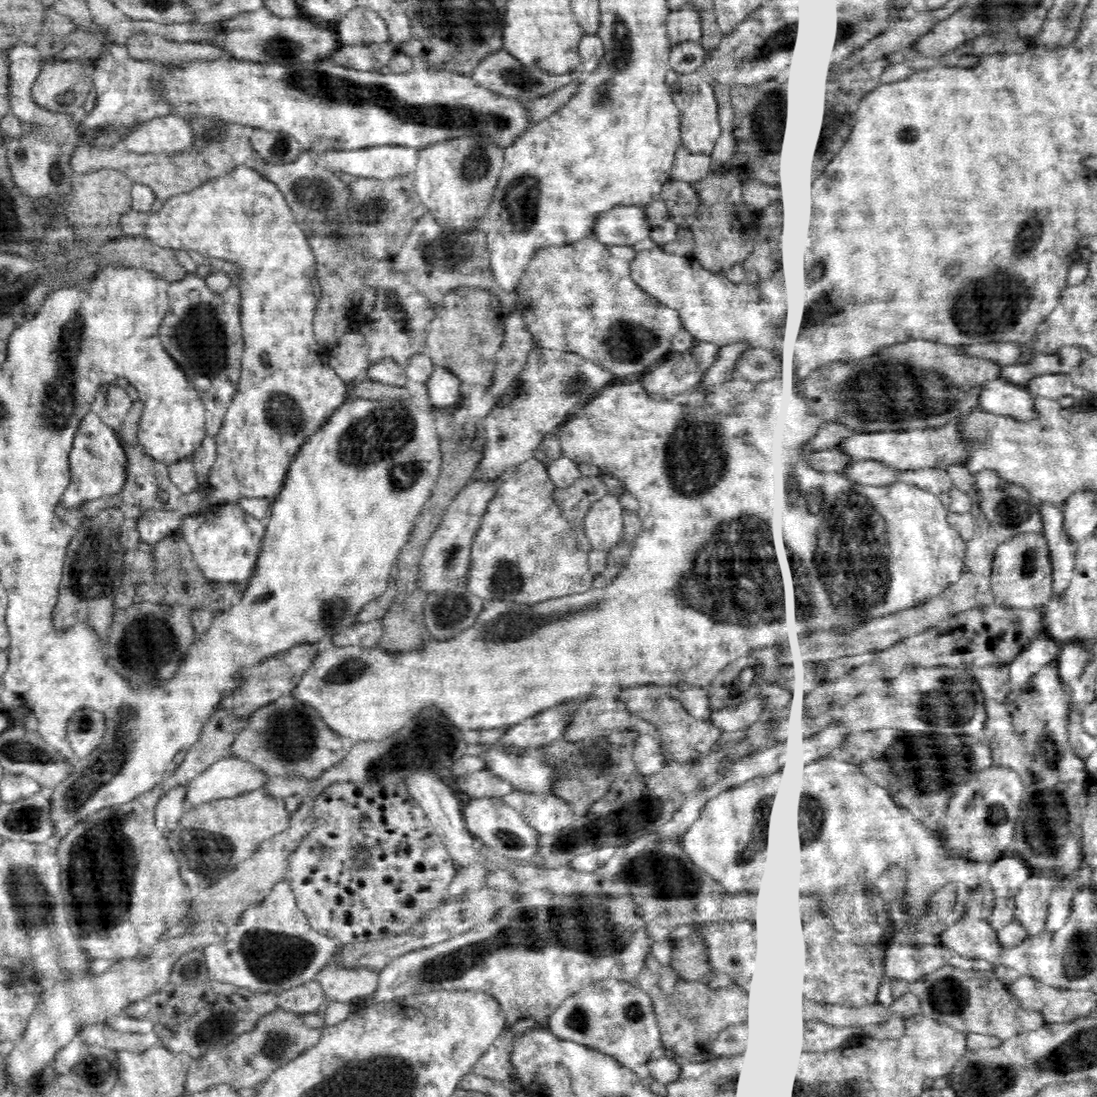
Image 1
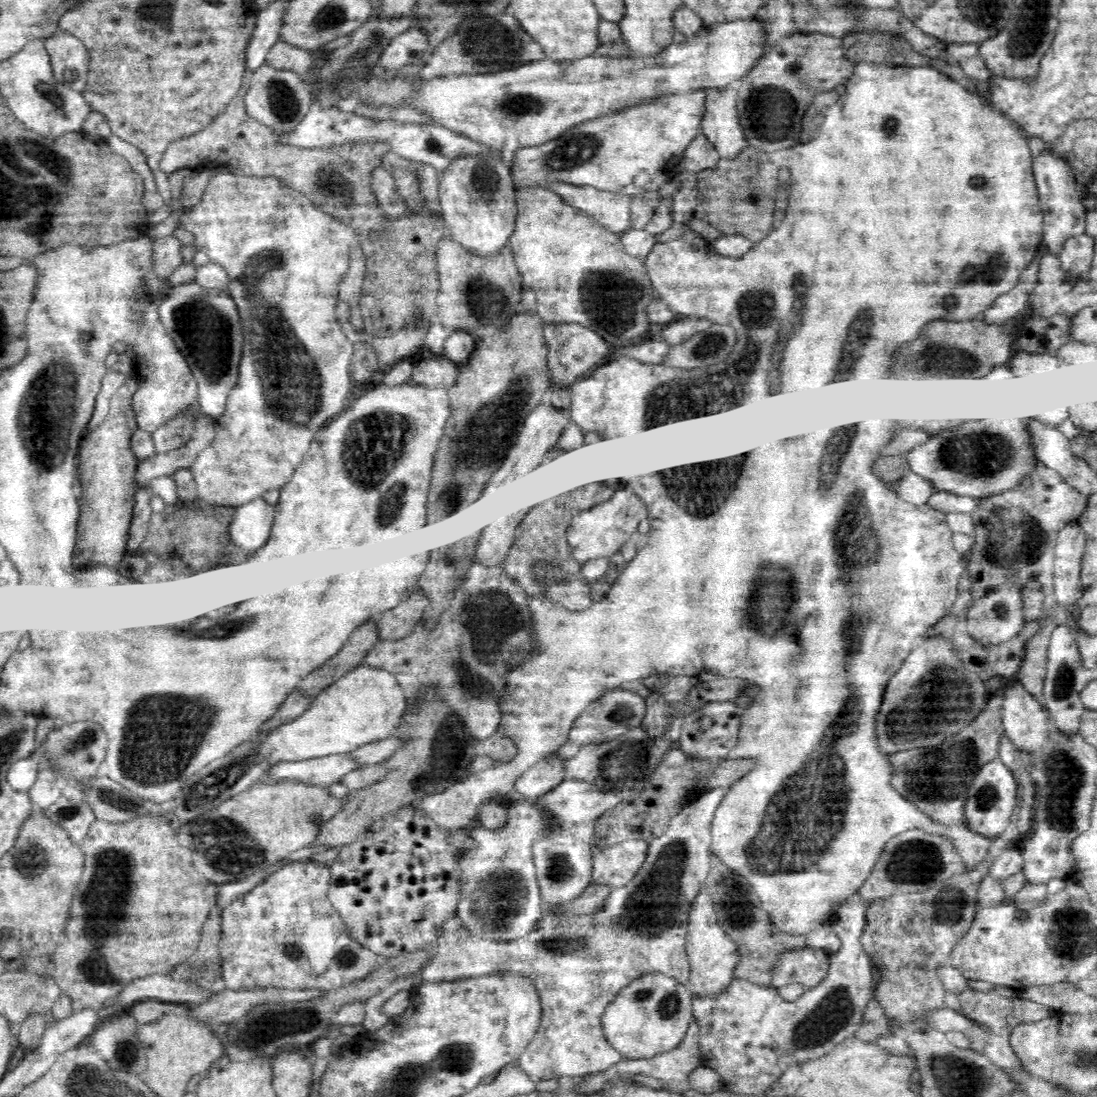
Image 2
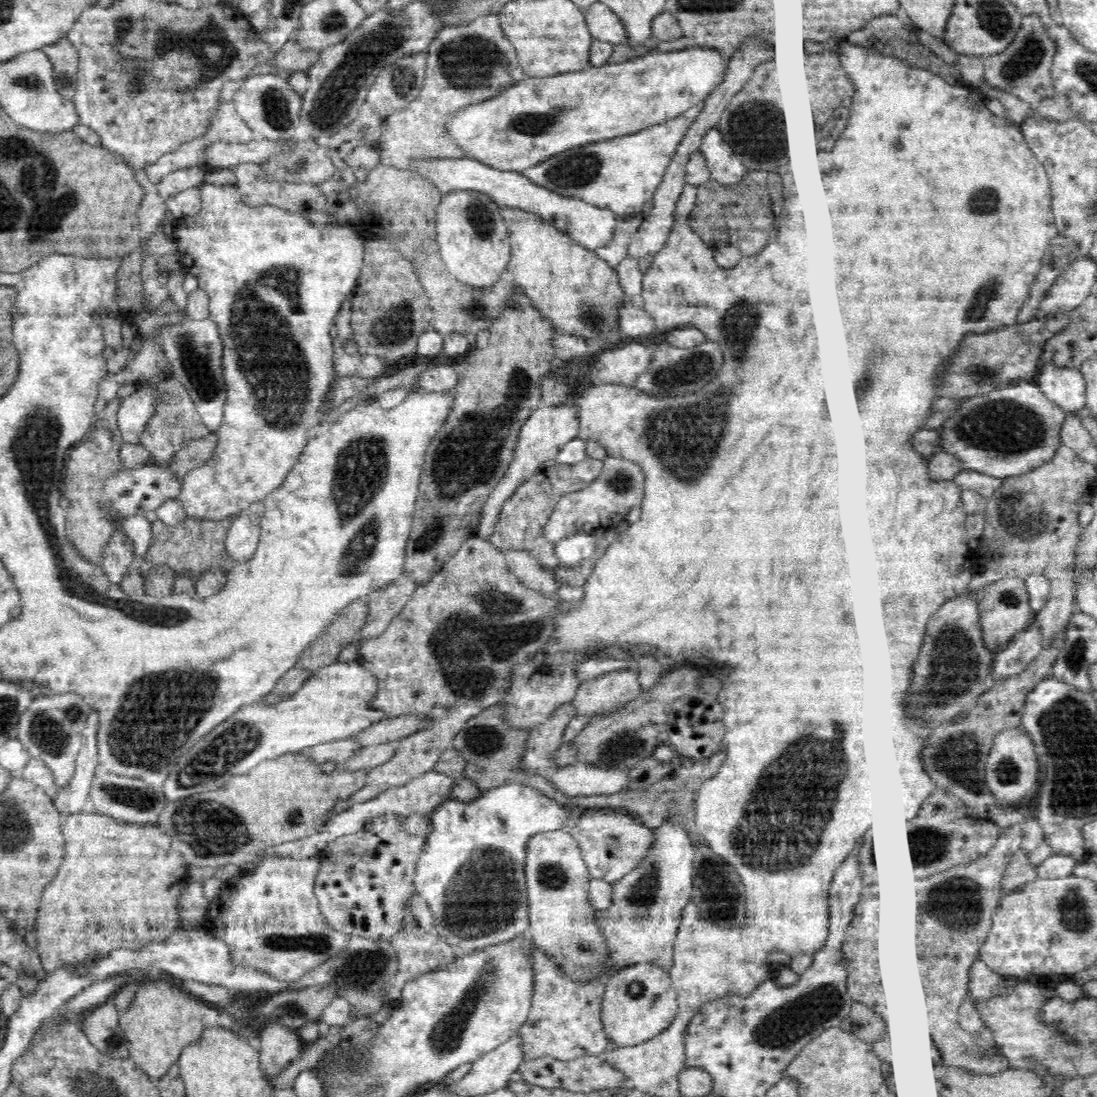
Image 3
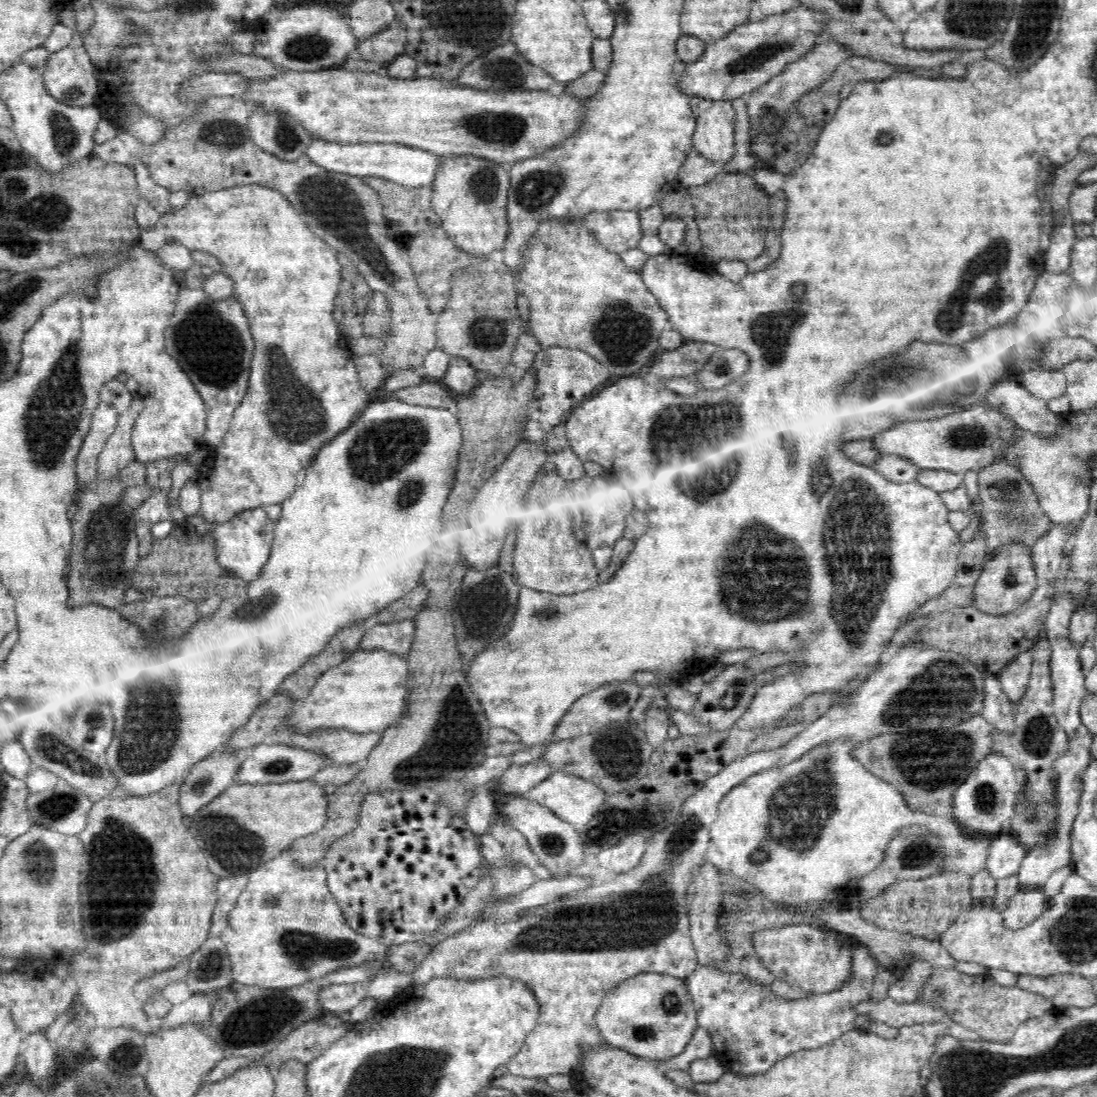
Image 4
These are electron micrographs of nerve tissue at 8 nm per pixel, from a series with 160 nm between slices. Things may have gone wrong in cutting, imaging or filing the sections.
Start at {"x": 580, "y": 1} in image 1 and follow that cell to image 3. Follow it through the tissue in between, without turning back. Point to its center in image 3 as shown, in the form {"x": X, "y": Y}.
{"x": 606, "y": 26}

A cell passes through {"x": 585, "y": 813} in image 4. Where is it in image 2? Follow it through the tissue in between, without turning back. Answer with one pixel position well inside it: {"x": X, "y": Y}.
{"x": 576, "y": 801}

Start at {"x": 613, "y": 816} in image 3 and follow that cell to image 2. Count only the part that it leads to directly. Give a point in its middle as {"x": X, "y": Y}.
{"x": 615, "y": 863}

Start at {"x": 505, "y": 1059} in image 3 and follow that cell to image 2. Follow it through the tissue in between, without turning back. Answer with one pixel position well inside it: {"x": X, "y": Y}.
{"x": 511, "y": 1081}

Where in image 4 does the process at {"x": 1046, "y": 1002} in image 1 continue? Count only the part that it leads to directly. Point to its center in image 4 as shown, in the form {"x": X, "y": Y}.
{"x": 1073, "y": 990}

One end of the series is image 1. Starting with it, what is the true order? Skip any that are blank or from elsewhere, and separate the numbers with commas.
1, 4, 2, 3

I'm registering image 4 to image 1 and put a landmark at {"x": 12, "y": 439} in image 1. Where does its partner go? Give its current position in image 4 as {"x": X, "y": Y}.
{"x": 18, "y": 441}

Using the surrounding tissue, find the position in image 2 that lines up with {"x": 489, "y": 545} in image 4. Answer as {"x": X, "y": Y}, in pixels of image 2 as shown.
{"x": 487, "y": 561}

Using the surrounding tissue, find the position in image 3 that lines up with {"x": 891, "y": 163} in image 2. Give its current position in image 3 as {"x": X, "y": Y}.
{"x": 903, "y": 175}

